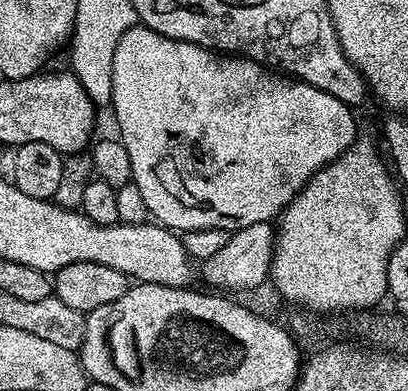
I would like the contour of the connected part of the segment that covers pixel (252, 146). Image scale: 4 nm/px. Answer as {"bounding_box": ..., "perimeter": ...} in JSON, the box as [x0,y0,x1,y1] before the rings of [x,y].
{"bounding_box":[109,26,357,234],"perimeter":[[[146,26],[125,30],[125,34],[121,34],[121,42],[117,42],[117,50],[113,54],[113,90],[109,108],[110,111],[115,111],[115,124],[119,127],[118,139],[129,152],[131,180],[141,192],[150,219],[179,234],[214,228],[234,230],[253,226],[253,222],[274,221],[291,203],[291,199],[326,164],[331,164],[338,156],[342,156],[344,150],[357,139],[355,116],[351,113],[354,111],[345,102],[333,98],[333,94],[325,94],[325,90],[317,90],[303,80],[280,74],[263,64],[258,64],[256,60],[245,60],[242,56],[234,54],[220,54],[184,40],[174,40]]]}

